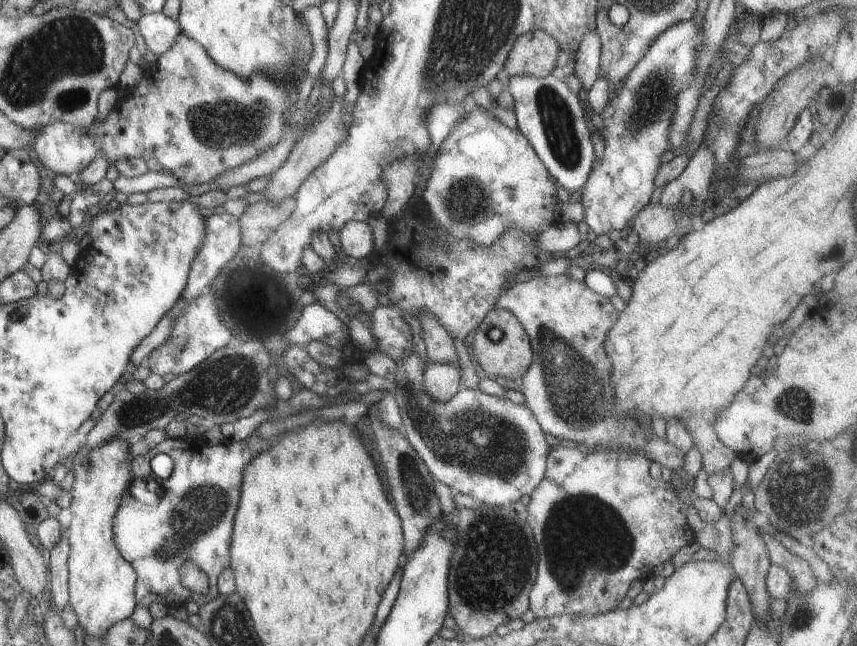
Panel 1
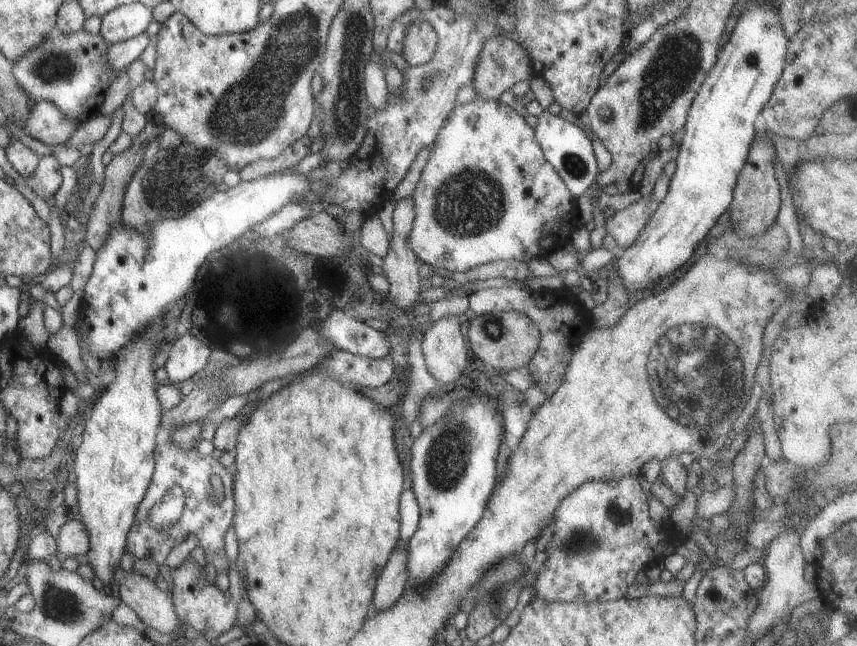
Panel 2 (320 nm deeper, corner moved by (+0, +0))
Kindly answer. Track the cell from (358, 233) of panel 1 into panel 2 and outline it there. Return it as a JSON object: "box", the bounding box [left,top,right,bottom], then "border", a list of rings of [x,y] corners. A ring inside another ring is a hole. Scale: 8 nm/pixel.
{"box":[407,100,573,271],"border":[[[478,100],[471,102],[457,103],[457,105],[448,113],[443,122],[443,126],[437,130],[433,145],[429,148],[429,156],[421,169],[419,181],[413,188],[411,200],[413,200],[413,221],[411,230],[407,234],[407,244],[416,255],[418,261],[433,267],[435,271],[438,268],[444,268],[448,271],[467,271],[469,269],[481,266],[485,262],[495,262],[495,260],[517,260],[527,263],[530,259],[540,257],[542,254],[553,252],[569,244],[569,236],[573,226],[573,197],[567,190],[559,174],[547,163],[543,157],[541,148],[534,140],[534,130],[530,128],[525,120],[507,104],[498,100]]]}

